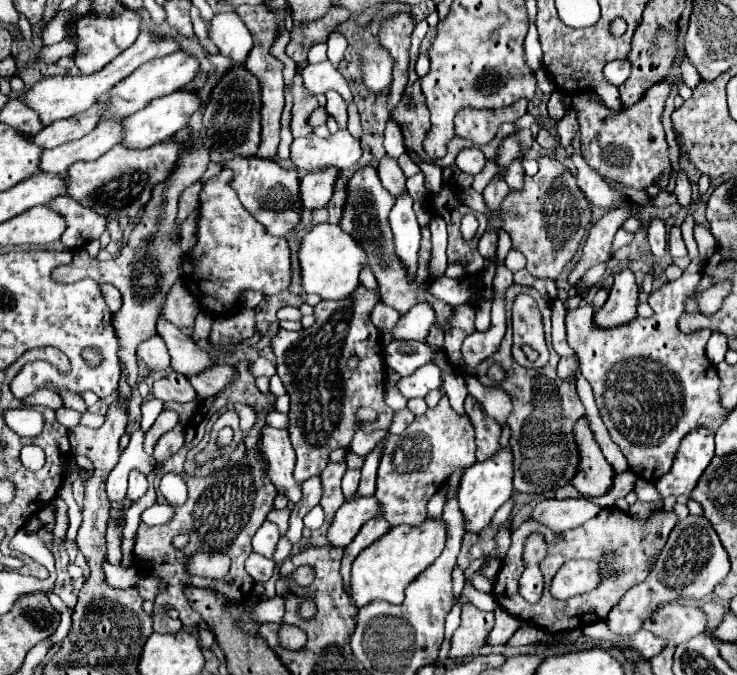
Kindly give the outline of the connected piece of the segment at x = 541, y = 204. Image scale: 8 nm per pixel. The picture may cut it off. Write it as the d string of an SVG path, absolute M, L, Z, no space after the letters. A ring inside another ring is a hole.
M540 157L538 163L538 173L532 177L526 175L524 189L520 193L510 191L504 199L504 231L512 239L512 249L518 249L526 255L528 273L534 277L558 279L558 275L576 255L580 241L592 223L592 205L576 185L576 177L560 161L552 157ZM568 177L572 177L570 183Z

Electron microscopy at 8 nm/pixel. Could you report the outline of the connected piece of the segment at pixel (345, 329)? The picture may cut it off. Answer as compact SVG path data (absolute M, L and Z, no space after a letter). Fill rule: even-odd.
M358 285L352 297L340 301L320 301L316 309L316 321L312 327L302 329L298 333L278 331L272 337L272 353L276 355L278 375L290 395L290 441L294 445L298 467L294 469L294 477L298 483L304 483L308 477L320 475L328 465L328 455L338 447L348 447L352 441L352 429L358 407L372 407L378 411L378 429L390 429L394 419L394 409L384 403L384 353L380 347L380 333L370 321L372 305L380 301L378 291L370 291L364 285ZM358 357L358 367L348 369L348 359Z

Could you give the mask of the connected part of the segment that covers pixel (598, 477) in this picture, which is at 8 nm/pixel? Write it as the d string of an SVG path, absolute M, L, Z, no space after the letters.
M580 419L574 427L576 443L580 447L580 471L574 477L574 487L584 497L600 497L612 489L614 469L604 459L586 419Z

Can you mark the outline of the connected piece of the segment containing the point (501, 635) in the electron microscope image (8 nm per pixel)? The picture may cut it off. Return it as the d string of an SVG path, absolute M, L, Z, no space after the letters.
M496 609L496 623L494 629L488 633L488 645L506 645L508 639L514 635L514 631L520 627L520 621L506 613L504 609Z

